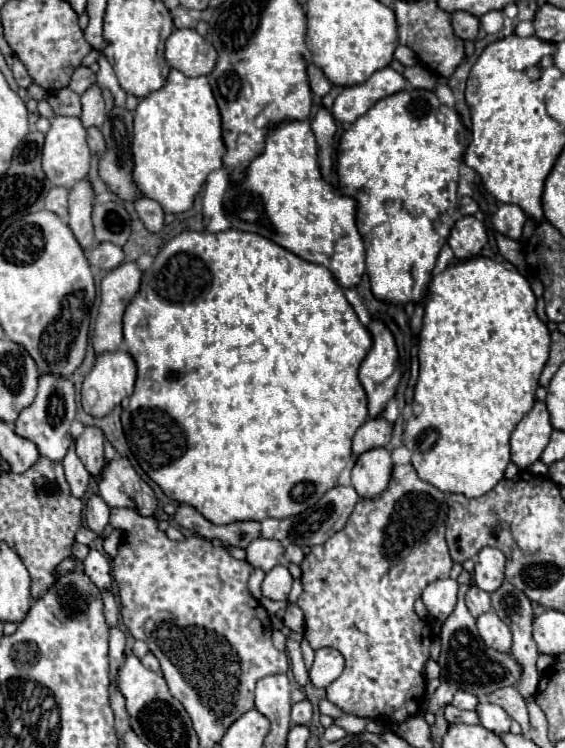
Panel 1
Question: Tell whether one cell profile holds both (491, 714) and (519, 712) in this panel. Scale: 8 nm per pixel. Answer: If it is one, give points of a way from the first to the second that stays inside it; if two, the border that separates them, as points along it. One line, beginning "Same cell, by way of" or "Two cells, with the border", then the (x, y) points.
Two cells, with the border (486, 700), (489, 703), (494, 703), (495, 705), (499, 705), (499, 707), (502, 707), (512, 717), (513, 721)

